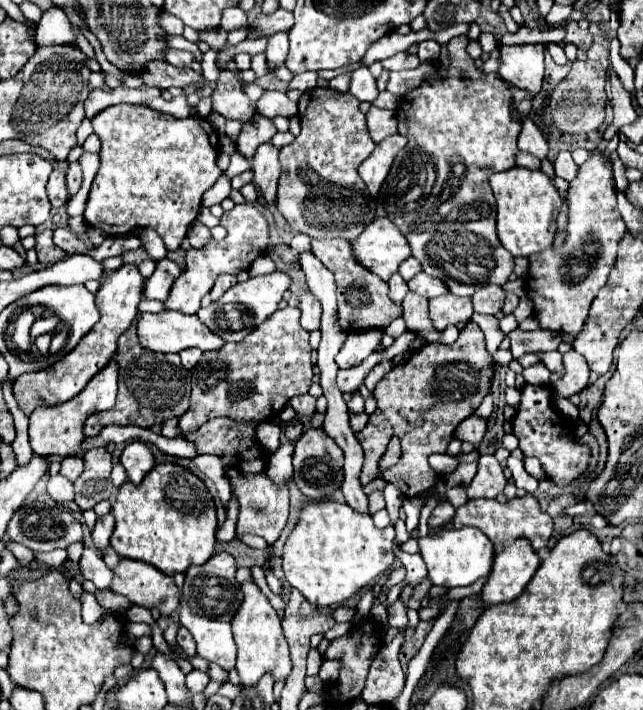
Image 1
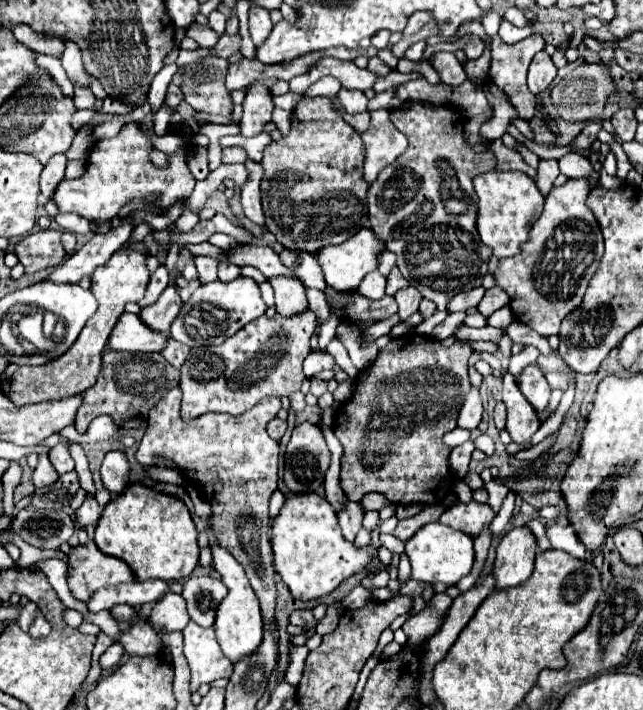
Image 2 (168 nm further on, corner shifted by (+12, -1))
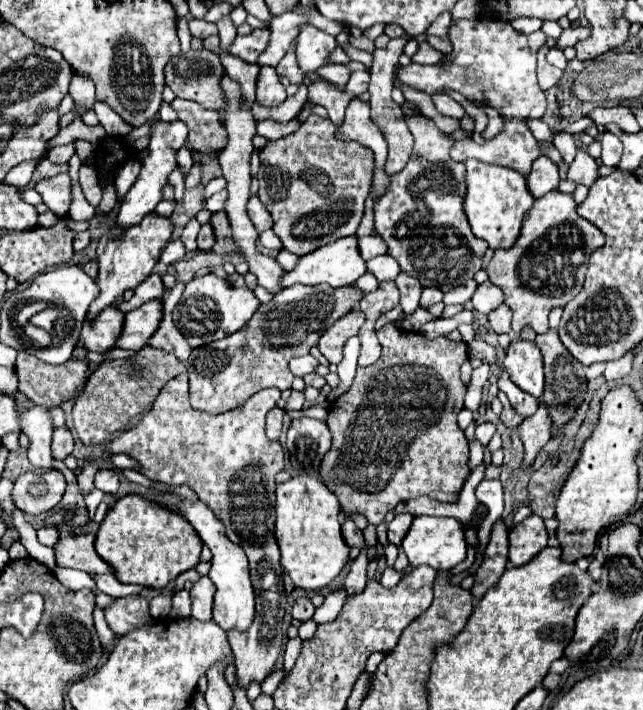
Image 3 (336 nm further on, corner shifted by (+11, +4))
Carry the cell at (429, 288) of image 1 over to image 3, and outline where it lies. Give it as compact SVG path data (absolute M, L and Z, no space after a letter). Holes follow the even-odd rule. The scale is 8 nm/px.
M387 254L375 256L373 260L367 260L365 264L367 264L367 272L371 272L377 280L395 280L397 274L401 272L399 264Z

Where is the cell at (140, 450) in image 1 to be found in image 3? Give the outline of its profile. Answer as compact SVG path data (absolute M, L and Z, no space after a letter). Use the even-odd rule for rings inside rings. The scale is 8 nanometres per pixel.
M103 468L95 474L95 488L99 488L105 494L115 494L119 488L119 472L111 468Z

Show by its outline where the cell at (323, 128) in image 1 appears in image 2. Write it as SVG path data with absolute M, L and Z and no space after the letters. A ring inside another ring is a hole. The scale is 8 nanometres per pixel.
M302 97L294 107L292 129L280 141L264 149L262 207L266 229L288 249L316 251L326 245L344 243L368 225L366 191L362 179L364 143L326 97Z

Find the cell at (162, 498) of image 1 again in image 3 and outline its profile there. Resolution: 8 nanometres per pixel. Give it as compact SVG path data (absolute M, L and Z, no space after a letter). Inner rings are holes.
M125 496L117 500L101 522L95 540L97 554L111 564L111 570L119 582L155 590L165 588L181 572L195 568L201 548L201 538L183 516L167 512L141 496Z

